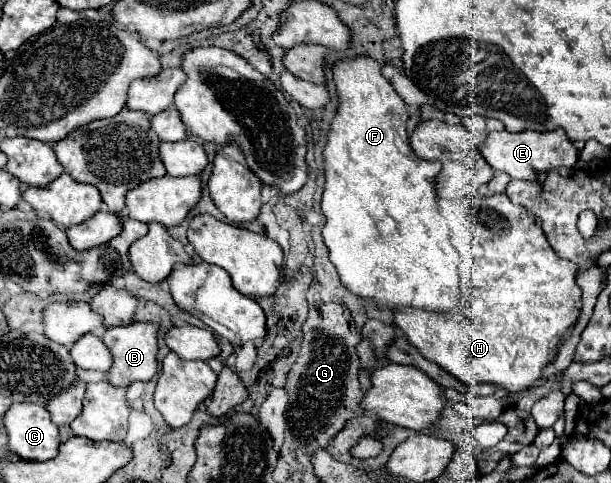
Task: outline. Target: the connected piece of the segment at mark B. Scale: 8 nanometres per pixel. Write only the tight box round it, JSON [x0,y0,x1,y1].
[103,323,157,387]

